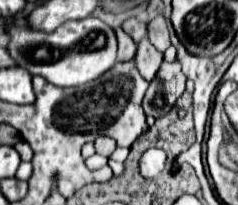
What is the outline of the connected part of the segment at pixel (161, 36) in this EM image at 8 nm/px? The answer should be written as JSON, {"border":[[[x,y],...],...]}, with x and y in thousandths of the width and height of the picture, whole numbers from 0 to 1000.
{"border":[[[655,78],[622,117],[622,195],[672,254],[689,254],[714,224],[714,176],[706,176],[706,127],[697,127],[697,88],[689,78]]]}

